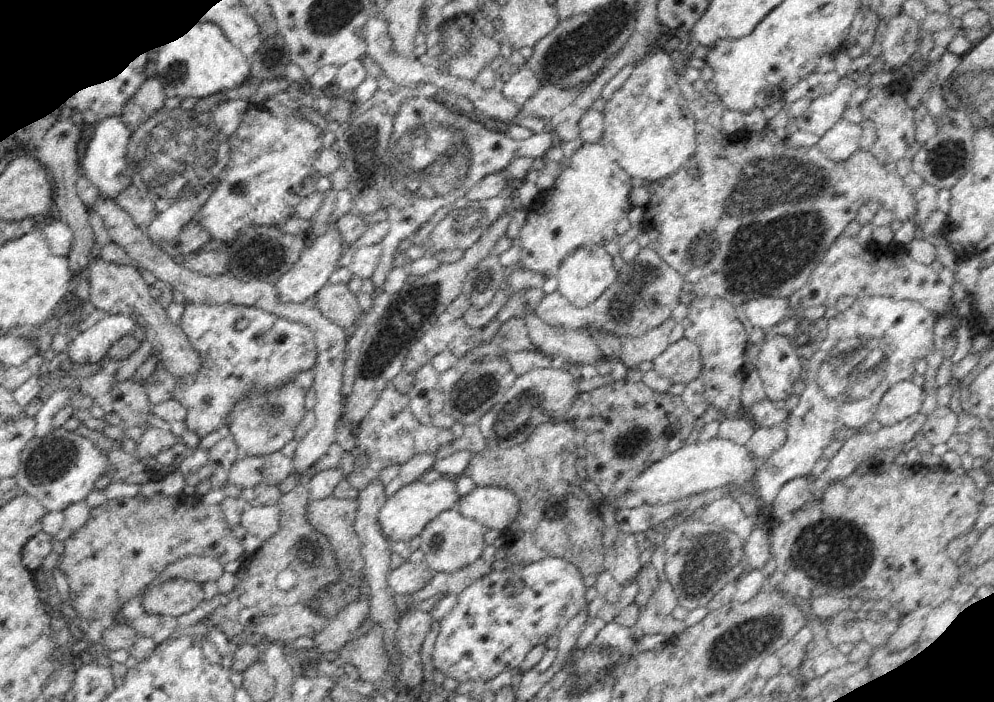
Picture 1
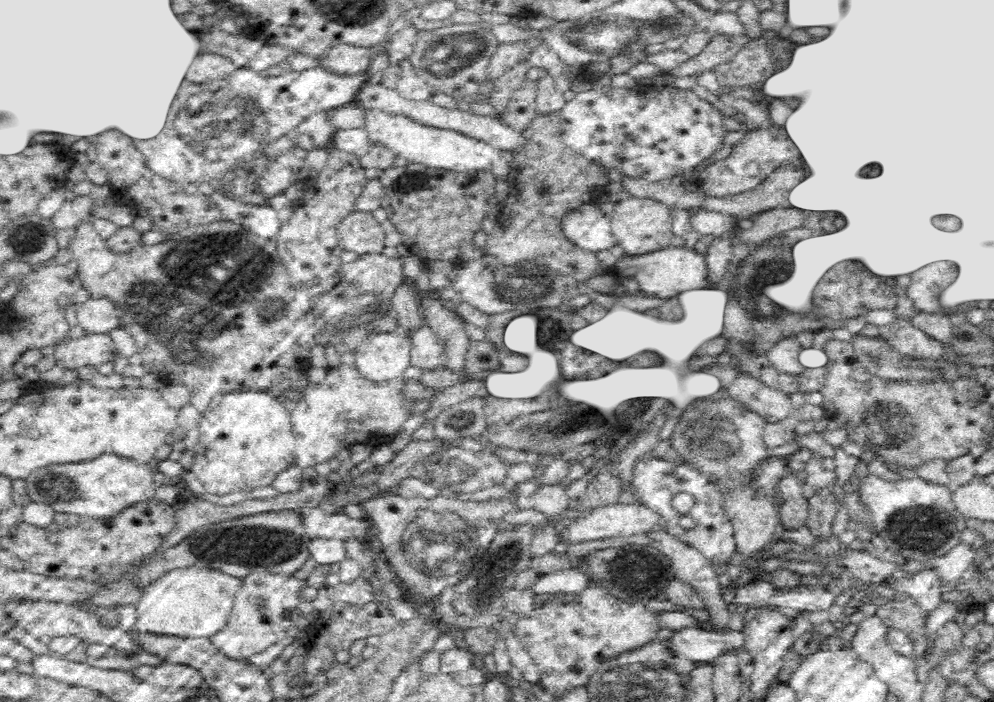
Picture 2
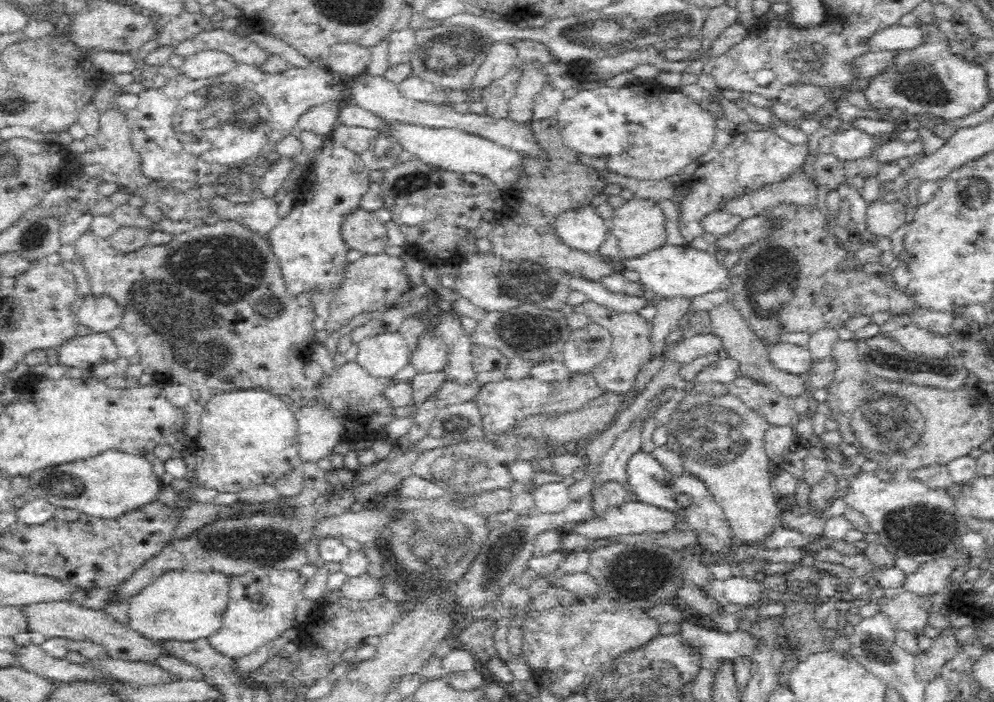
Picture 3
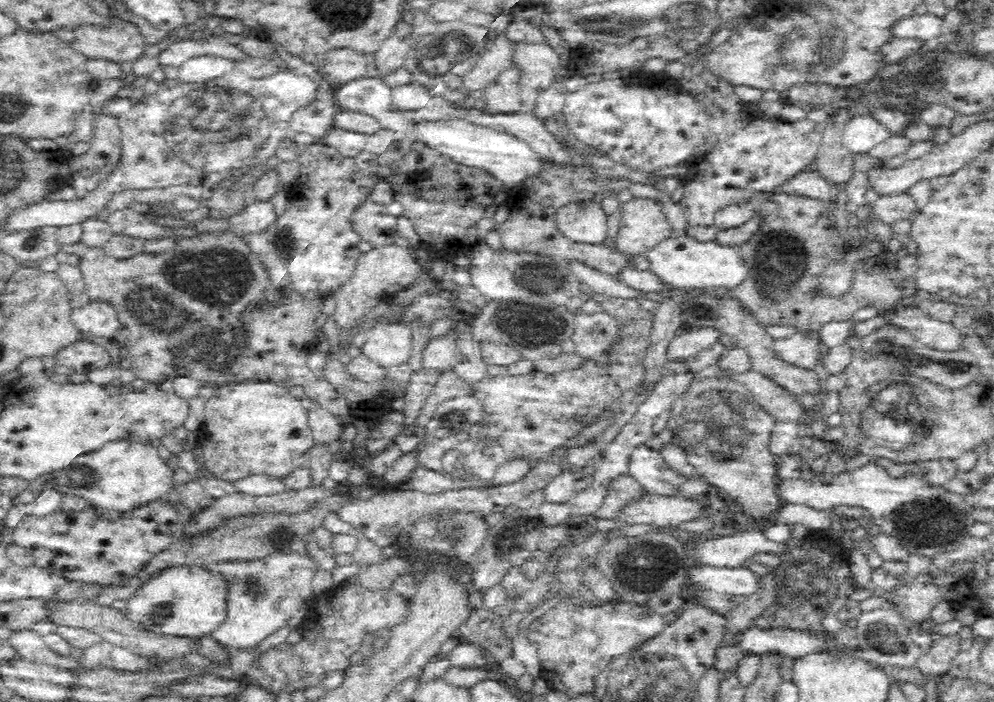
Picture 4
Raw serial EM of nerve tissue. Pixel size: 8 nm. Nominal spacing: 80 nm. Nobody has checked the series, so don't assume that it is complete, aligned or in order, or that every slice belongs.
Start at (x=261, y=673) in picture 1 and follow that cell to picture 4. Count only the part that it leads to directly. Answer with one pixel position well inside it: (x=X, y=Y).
(x=888, y=210)

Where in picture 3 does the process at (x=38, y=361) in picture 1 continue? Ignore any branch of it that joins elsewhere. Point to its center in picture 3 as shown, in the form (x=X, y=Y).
(x=908, y=611)

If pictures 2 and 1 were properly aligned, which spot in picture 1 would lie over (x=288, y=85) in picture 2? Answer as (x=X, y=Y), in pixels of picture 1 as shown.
(x=823, y=441)

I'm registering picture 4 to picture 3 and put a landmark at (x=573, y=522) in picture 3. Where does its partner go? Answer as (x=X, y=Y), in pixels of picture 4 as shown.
(x=580, y=515)

